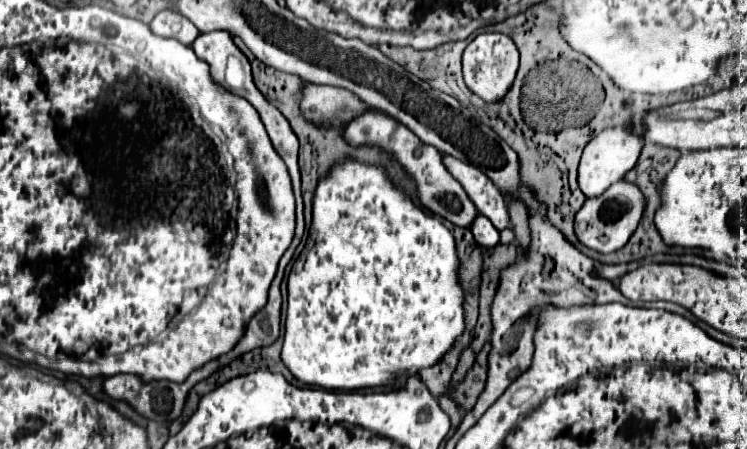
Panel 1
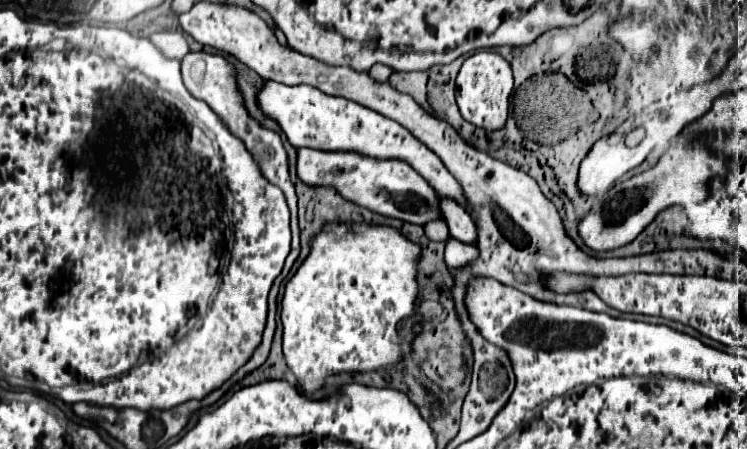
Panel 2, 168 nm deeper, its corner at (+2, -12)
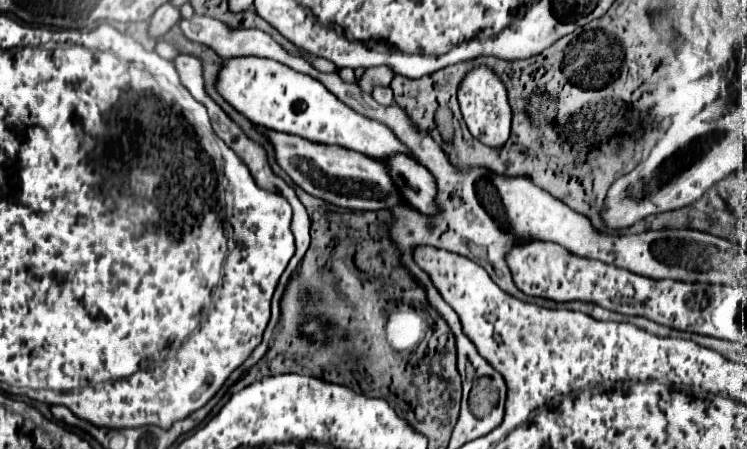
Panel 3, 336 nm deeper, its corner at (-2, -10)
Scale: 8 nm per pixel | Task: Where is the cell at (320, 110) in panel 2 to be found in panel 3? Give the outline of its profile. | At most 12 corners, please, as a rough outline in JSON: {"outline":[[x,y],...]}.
{"outline":[[226,60],[218,92],[268,130],[386,160],[388,126],[274,60]]}

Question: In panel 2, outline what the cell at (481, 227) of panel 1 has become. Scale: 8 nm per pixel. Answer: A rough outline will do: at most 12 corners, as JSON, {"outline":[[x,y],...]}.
{"outline":[[440,196],[450,236],[474,244],[472,216],[456,200]]}

